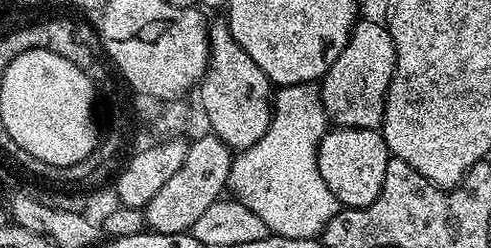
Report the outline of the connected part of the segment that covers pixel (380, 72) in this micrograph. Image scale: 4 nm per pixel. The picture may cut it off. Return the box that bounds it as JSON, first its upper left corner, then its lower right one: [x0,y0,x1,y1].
[320,18,396,128]

